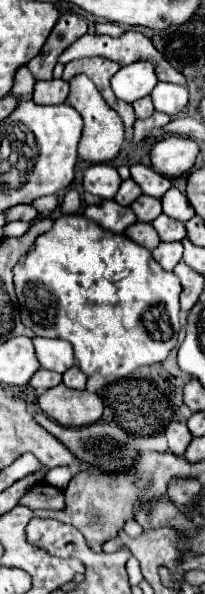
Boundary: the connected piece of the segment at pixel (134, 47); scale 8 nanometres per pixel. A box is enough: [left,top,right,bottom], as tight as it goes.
[60,30,186,84]

